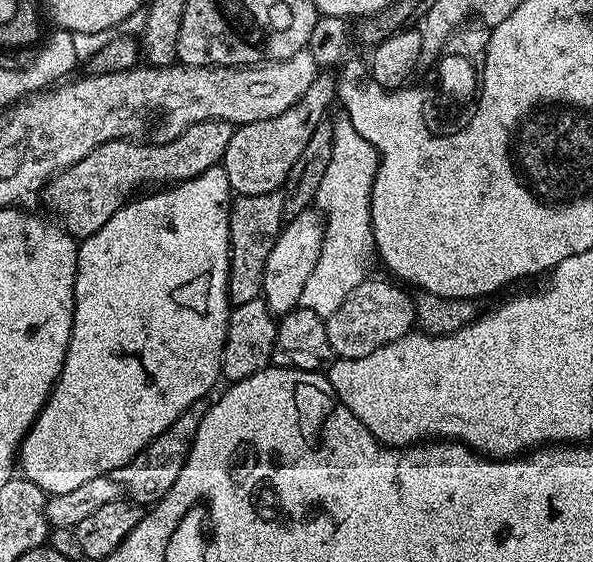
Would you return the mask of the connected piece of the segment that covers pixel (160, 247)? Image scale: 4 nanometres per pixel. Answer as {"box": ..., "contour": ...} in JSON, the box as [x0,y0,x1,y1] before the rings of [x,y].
{"box":[20,164,232,495],"contour":[[[217,164],[208,167],[208,171],[204,171],[198,177],[171,184],[167,189],[170,189],[167,193],[154,193],[151,197],[139,196],[137,199],[127,200],[125,205],[121,205],[114,212],[112,219],[108,219],[108,223],[104,223],[104,227],[96,231],[96,235],[85,238],[78,245],[78,266],[74,276],[74,318],[64,367],[40,415],[26,432],[20,450],[21,476],[36,483],[47,495],[72,491],[75,487],[88,483],[88,479],[105,477],[127,465],[145,445],[152,443],[152,439],[156,439],[156,435],[163,433],[184,410],[192,407],[192,403],[203,400],[207,396],[206,392],[222,377],[222,352],[232,308],[228,295],[232,200],[228,175],[221,164]]]}

